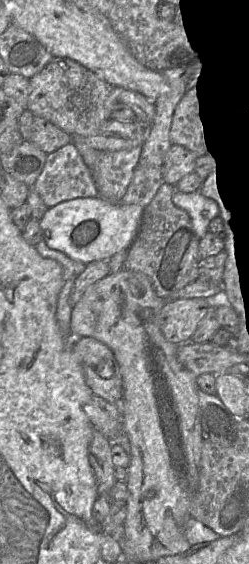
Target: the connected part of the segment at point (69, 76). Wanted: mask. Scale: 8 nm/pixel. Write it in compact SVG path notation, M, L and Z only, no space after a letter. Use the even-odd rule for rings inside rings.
M53 57L37 74L29 79L30 93L26 109L44 118L69 135L90 136L95 134L101 125L111 118L115 104L114 87L100 79L80 63L65 57Z

